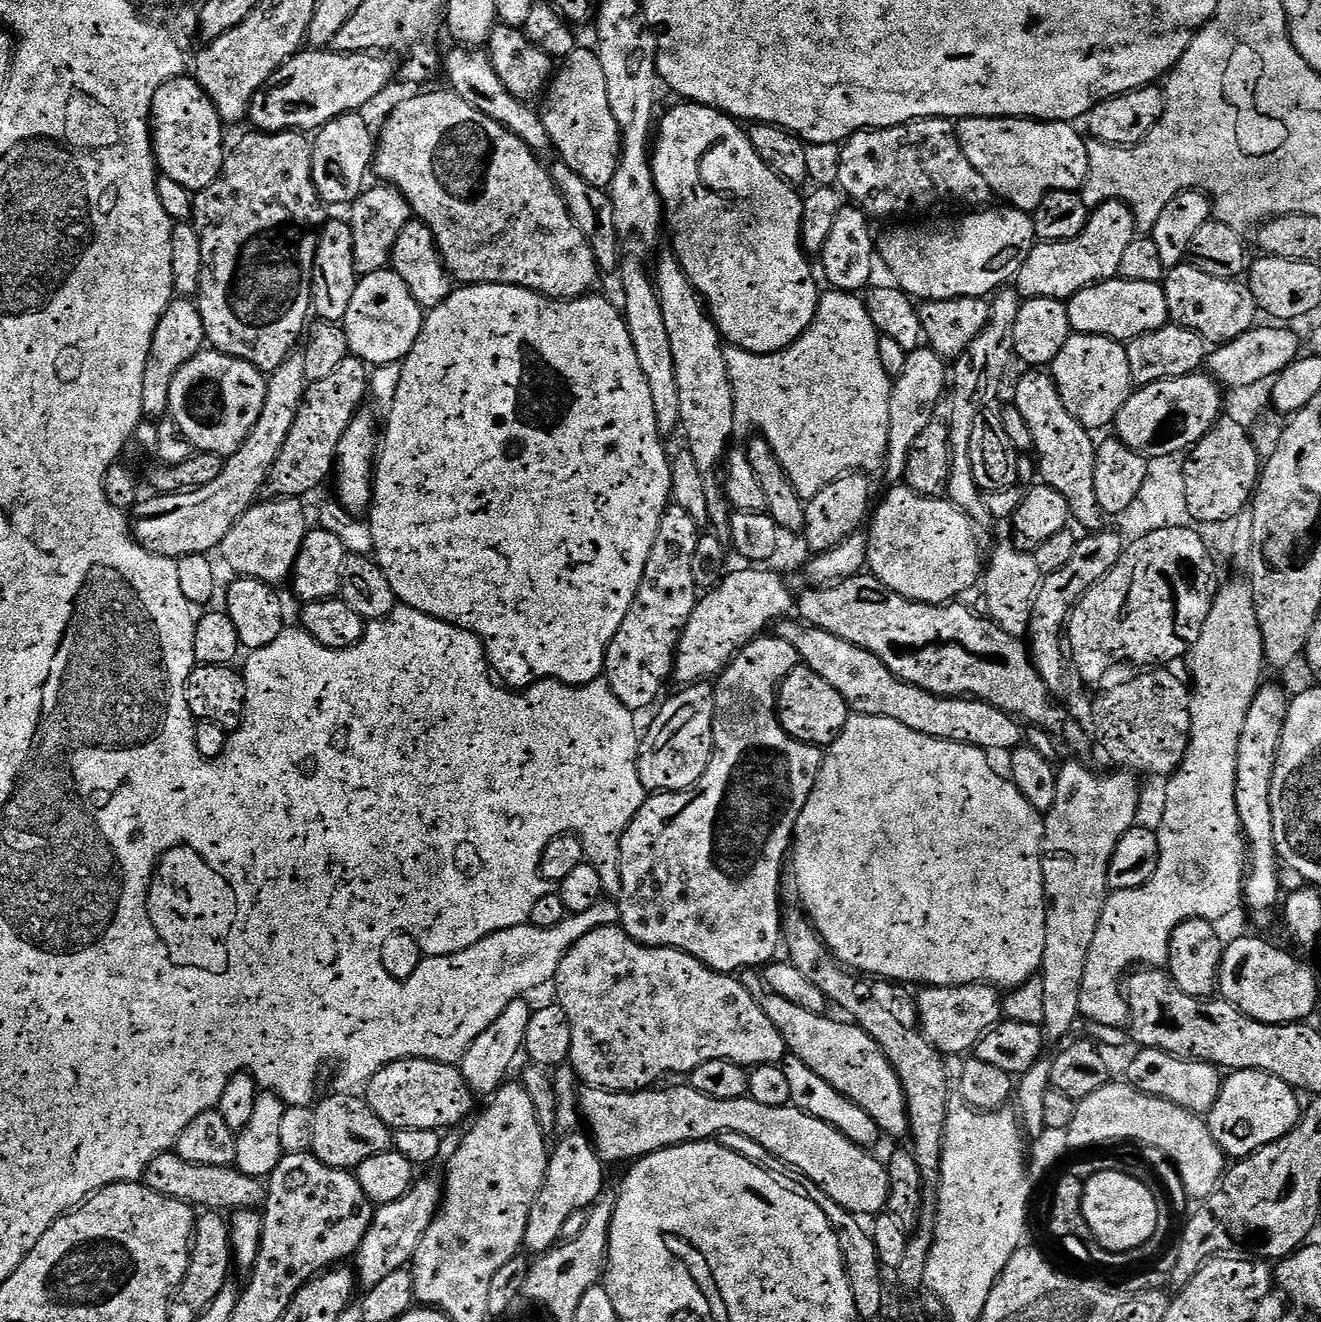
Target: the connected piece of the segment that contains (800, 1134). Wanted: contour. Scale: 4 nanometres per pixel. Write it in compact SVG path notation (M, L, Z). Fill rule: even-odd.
M687 1083L677 1088L653 1086L642 1088L638 1092L607 1092L601 1088L580 1088L580 1118L592 1147L600 1155L605 1165L624 1164L641 1160L651 1152L663 1148L673 1148L676 1144L692 1144L696 1140L711 1140L727 1132L743 1134L750 1138L762 1150L769 1152L775 1160L786 1162L788 1167L796 1168L804 1175L805 1180L814 1182L838 1206L842 1206L857 1217L875 1217L888 1207L888 1169L883 1159L872 1156L869 1149L858 1146L846 1138L834 1126L806 1114L801 1108L791 1106L761 1106L750 1097L742 1098L706 1098L698 1090L694 1090Z

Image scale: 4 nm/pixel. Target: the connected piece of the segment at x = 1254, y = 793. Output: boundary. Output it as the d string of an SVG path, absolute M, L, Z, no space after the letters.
M1261 683L1260 689L1254 694L1254 702L1250 702L1250 714L1246 714L1246 722L1242 722L1242 734L1238 738L1236 805L1250 857L1242 900L1252 910L1272 908L1282 900L1280 876L1276 873L1278 857L1274 846L1274 813L1270 810L1270 786L1274 778L1274 766L1278 762L1282 730L1286 726L1290 692L1280 684L1268 683Z

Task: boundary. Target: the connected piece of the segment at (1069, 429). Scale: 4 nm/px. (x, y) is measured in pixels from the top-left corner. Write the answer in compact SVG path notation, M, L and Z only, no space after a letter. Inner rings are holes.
M1051 375L1024 376L1016 384L1016 400L1014 407L1022 414L1026 426L1030 426L1034 463L1038 476L1043 483L1048 484L1066 502L1072 511L1071 519L1076 520L1084 530L1096 530L1101 527L1102 513L1094 490L1092 463L1096 461L1096 444L1092 440L1093 433L1066 410L1062 398L1056 389Z

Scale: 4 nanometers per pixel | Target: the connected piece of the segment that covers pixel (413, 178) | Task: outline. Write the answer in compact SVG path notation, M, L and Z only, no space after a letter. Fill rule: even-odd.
M445 90L445 92L424 92L421 96L412 96L409 100L404 100L400 105L397 106L396 109L393 110L392 113L388 116L388 121L384 124L384 129L379 129L378 139L376 142L376 155L374 157L374 172L375 175L380 175L379 179L383 181L383 183L393 187L397 192L403 196L404 200L407 204L412 207L412 214L415 219L421 220L423 224L426 226L430 226L430 230L434 234L434 238L436 239L436 245L438 246L438 250L440 251L440 256L444 259L444 265L446 266L446 270L448 271L449 276L452 277L453 281L457 285L463 286L466 284L513 284L514 286L518 286L519 288L528 288L532 292L538 292L541 296L550 296L554 300L574 300L577 296L587 296L589 293L593 291L592 288L596 284L596 279L602 276L600 267L596 264L596 259L594 258L594 250L590 250L590 246L586 242L586 238L582 234L582 230L578 230L578 226L574 222L574 218L571 214L568 213L568 207L566 206L566 202L560 196L560 190L557 188L556 183L552 180L551 171L546 167L544 168L544 164L539 155L532 151L532 148L526 144L522 140L522 138L518 138L513 134L506 126L502 126L498 122L494 120L494 118L490 118L486 114L482 114L478 110L474 110L474 106L470 106L470 102L466 102L463 100L457 92L453 92L451 90Z

